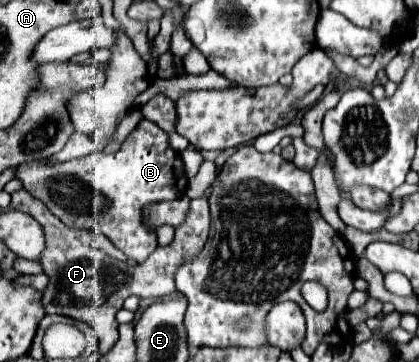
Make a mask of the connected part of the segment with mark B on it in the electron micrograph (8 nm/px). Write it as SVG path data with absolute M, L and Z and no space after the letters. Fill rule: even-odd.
M142 119L116 155L94 151L60 165L26 163L18 167L16 177L22 179L24 189L36 199L42 199L64 225L100 231L126 257L144 263L156 249L156 231L144 221L144 207L150 203L172 201L180 197L188 185L184 163L180 165L180 155L170 149L166 137L168 135L156 127L156 123Z

